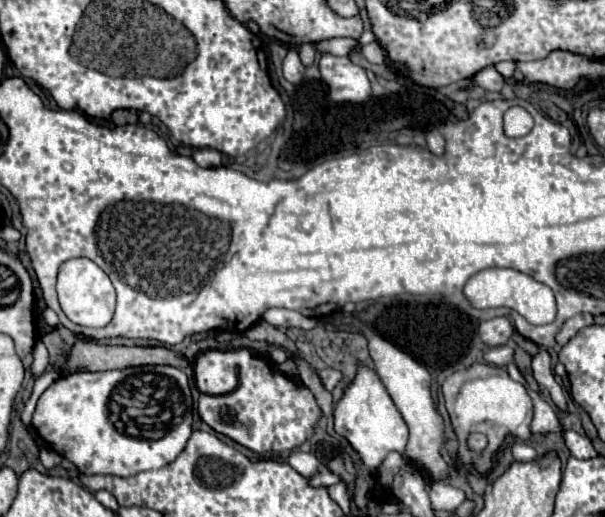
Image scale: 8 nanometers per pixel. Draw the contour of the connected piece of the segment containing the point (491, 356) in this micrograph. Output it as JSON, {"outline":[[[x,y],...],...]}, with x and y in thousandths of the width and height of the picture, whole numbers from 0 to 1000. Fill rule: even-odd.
{"outline":[[[830,667],[830,671],[817,671],[807,675],[807,683],[800,687],[800,694],[810,706],[823,706],[823,710],[836,710],[840,702],[850,698],[850,675],[843,667]]]}

